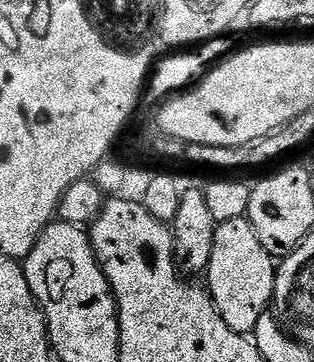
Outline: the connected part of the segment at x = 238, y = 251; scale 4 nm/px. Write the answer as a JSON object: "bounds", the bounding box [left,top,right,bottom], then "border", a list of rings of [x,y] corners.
{"bounds":[206,216,277,334],"border":[[[247,216],[238,219],[226,219],[219,222],[214,231],[212,250],[210,251],[210,263],[206,270],[206,288],[212,294],[212,301],[216,304],[218,315],[226,319],[226,327],[235,333],[251,334],[255,330],[258,319],[262,319],[264,313],[269,312],[272,305],[272,292],[276,290],[277,262],[272,254],[262,247],[258,239],[258,231],[248,222]]]}

